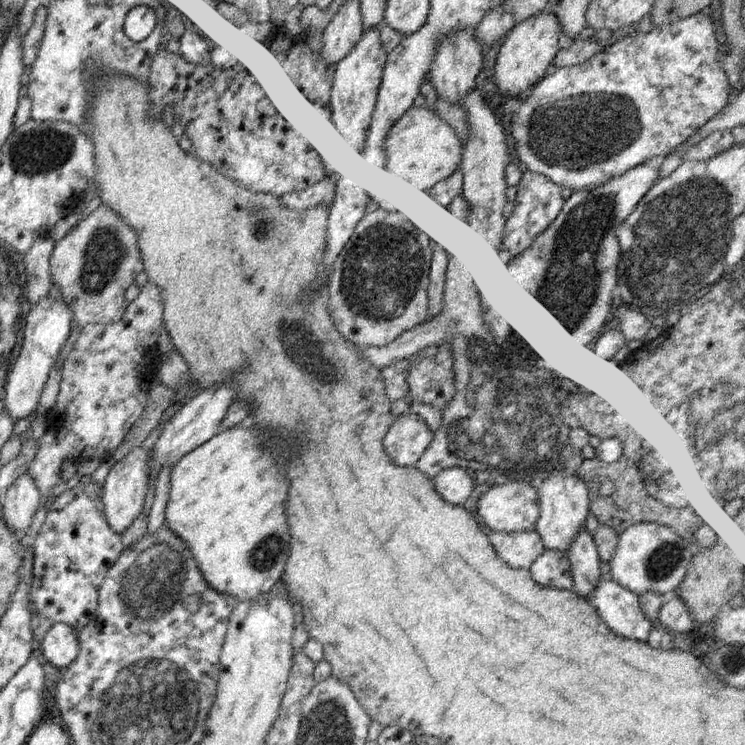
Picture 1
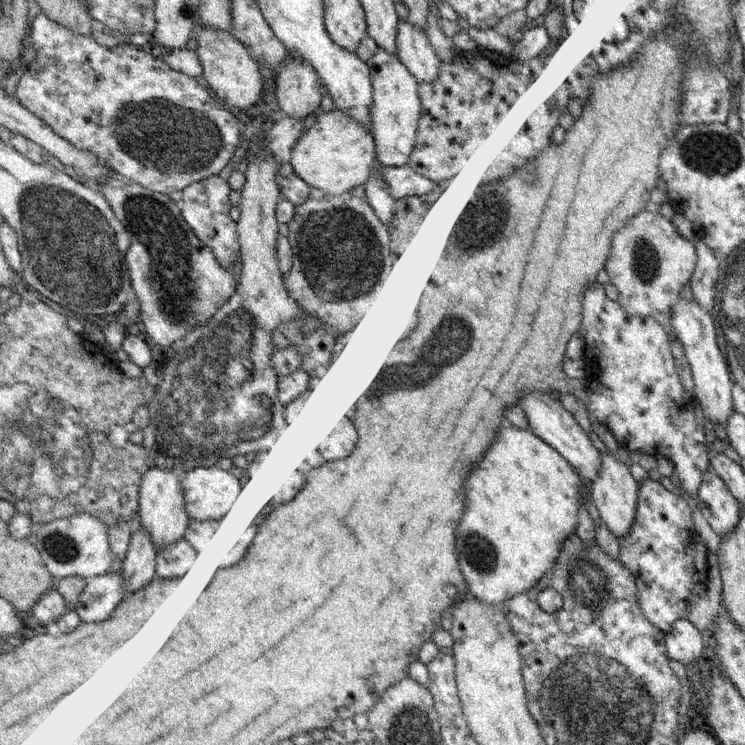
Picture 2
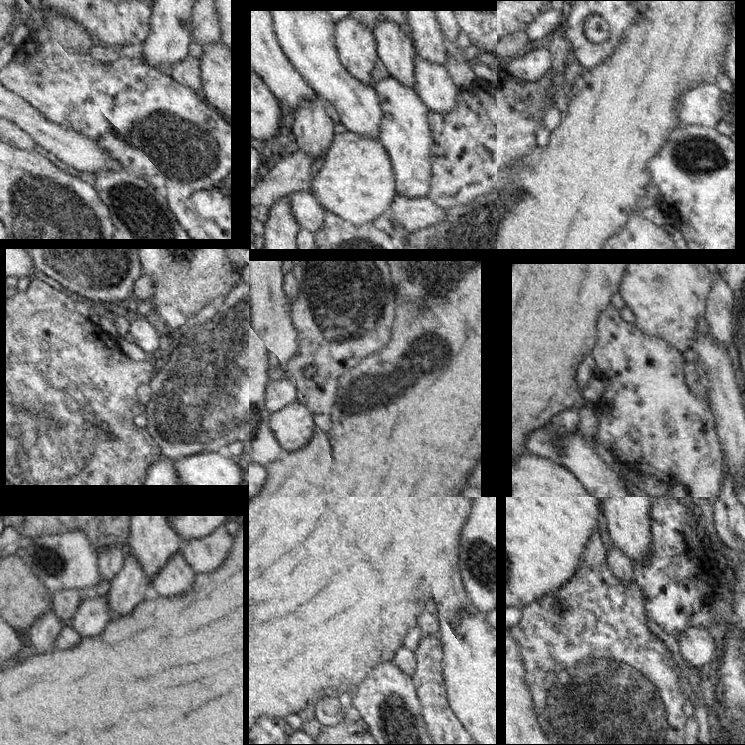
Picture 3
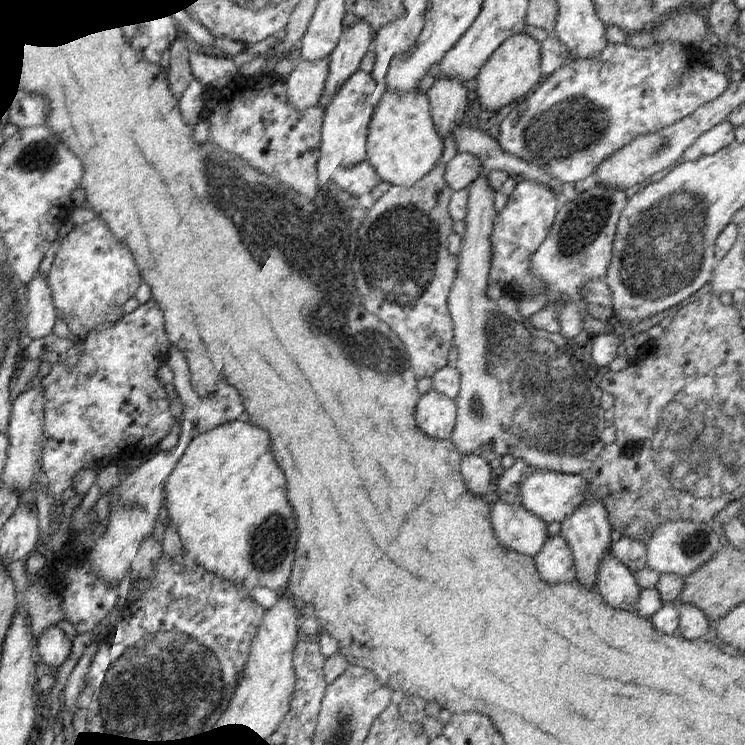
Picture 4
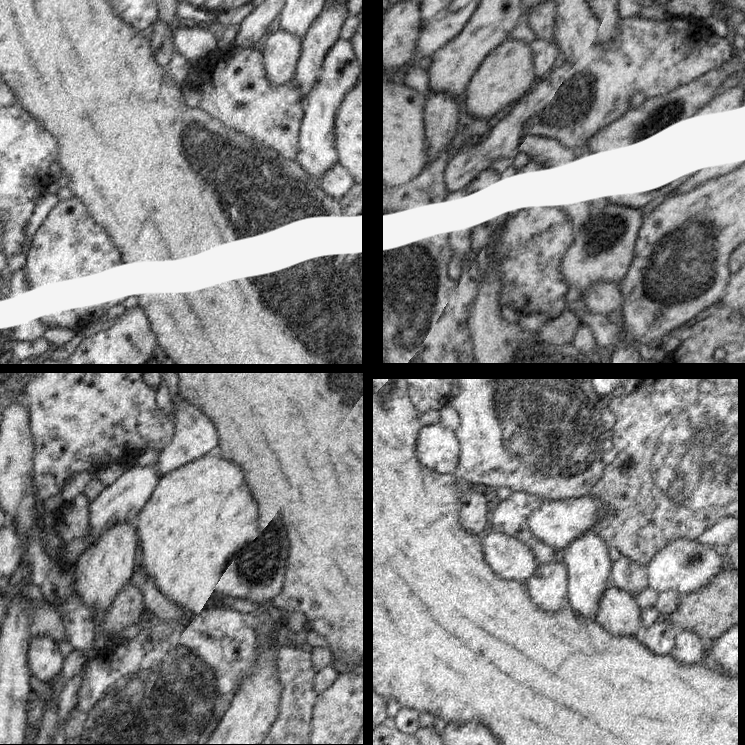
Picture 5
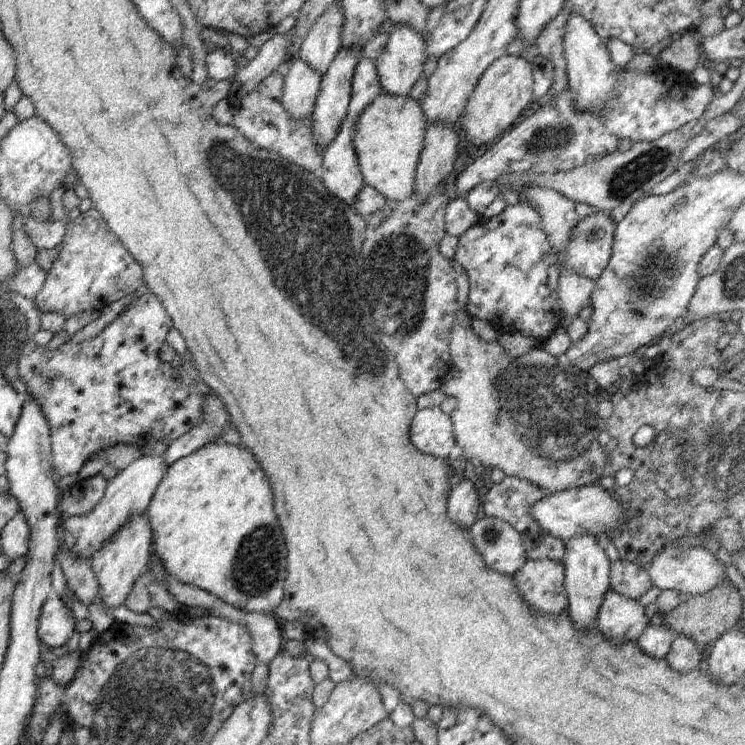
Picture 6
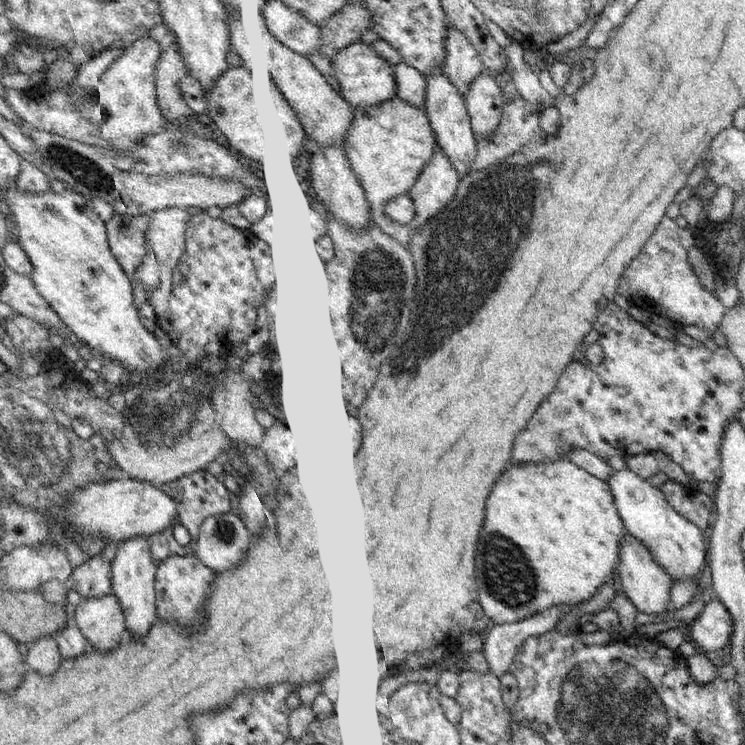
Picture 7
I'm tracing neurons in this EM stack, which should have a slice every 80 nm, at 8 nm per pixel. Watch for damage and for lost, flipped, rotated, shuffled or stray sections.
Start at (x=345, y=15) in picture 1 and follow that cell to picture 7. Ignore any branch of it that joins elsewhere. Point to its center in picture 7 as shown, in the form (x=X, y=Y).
(x=483, y=100)

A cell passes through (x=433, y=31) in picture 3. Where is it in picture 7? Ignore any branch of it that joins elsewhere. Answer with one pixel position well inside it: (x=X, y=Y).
(x=462, y=66)

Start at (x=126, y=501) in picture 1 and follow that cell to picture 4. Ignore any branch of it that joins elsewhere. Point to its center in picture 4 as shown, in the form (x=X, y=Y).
(x=120, y=549)

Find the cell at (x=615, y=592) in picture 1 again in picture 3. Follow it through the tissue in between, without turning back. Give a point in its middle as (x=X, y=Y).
(x=92, y=616)

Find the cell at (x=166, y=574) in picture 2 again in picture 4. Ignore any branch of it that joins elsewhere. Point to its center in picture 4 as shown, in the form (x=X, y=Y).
(x=555, y=563)

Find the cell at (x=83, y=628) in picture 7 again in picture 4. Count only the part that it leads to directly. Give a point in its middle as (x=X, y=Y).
(x=616, y=583)

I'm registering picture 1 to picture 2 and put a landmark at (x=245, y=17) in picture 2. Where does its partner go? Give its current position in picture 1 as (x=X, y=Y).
(x=506, y=8)

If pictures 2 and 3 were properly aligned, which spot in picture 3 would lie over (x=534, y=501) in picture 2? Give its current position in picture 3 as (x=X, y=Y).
(x=542, y=505)

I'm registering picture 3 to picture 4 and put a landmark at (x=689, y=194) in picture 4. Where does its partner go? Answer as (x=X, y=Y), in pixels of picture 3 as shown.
(x=35, y=186)

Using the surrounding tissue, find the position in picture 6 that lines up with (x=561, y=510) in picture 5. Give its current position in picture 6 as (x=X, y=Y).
(x=557, y=499)

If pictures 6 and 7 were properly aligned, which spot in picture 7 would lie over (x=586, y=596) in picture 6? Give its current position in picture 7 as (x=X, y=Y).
(x=138, y=589)

